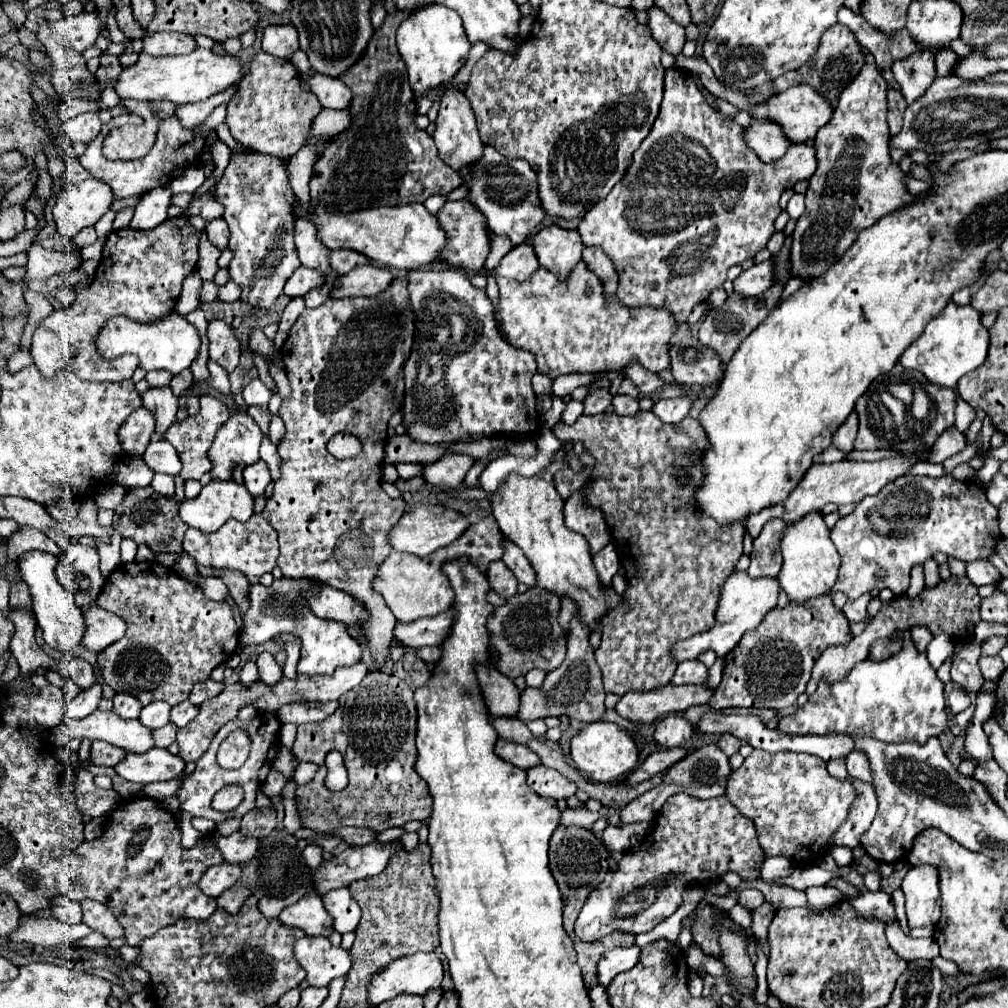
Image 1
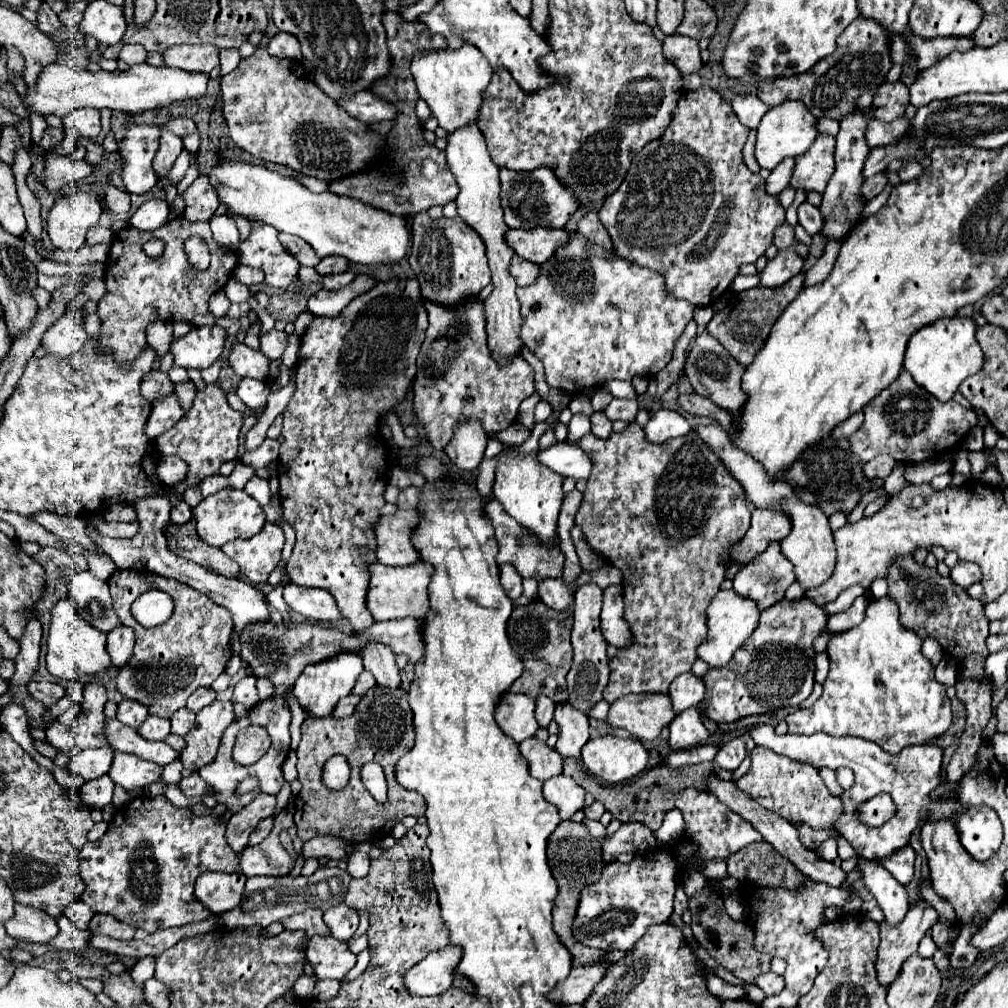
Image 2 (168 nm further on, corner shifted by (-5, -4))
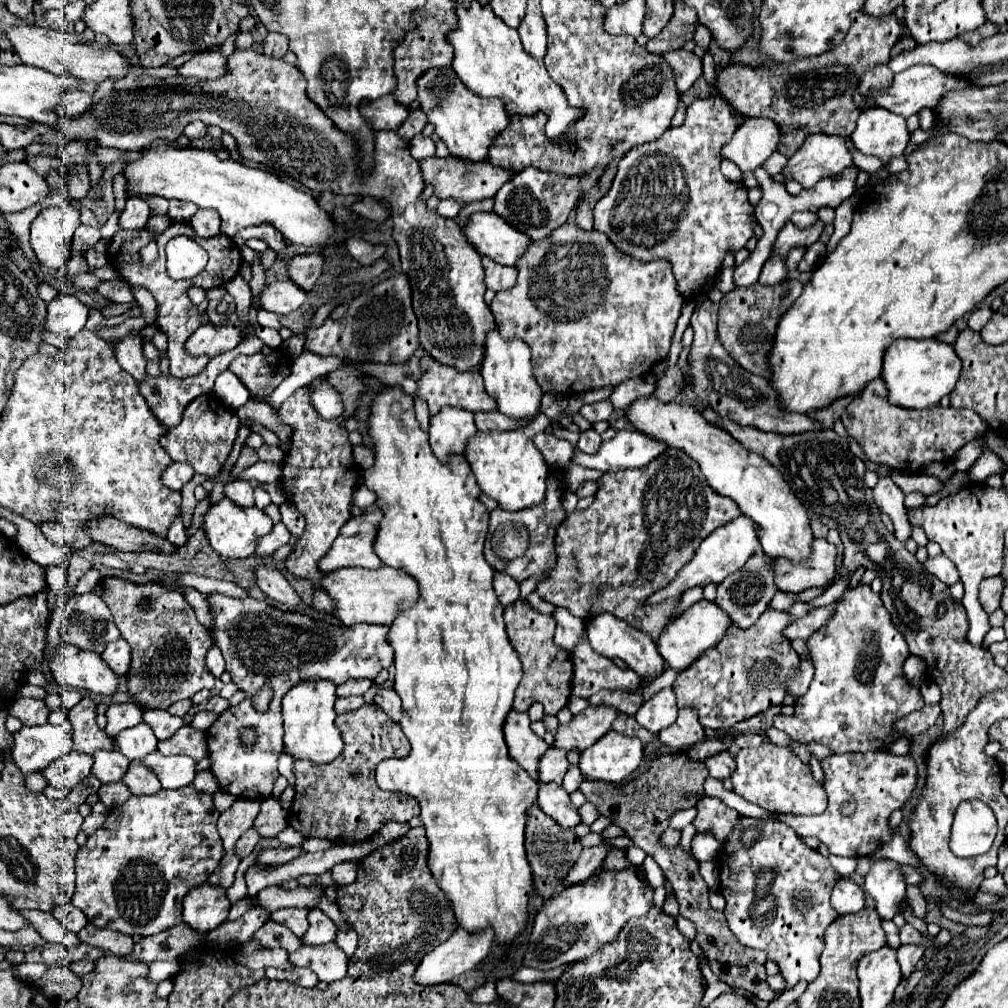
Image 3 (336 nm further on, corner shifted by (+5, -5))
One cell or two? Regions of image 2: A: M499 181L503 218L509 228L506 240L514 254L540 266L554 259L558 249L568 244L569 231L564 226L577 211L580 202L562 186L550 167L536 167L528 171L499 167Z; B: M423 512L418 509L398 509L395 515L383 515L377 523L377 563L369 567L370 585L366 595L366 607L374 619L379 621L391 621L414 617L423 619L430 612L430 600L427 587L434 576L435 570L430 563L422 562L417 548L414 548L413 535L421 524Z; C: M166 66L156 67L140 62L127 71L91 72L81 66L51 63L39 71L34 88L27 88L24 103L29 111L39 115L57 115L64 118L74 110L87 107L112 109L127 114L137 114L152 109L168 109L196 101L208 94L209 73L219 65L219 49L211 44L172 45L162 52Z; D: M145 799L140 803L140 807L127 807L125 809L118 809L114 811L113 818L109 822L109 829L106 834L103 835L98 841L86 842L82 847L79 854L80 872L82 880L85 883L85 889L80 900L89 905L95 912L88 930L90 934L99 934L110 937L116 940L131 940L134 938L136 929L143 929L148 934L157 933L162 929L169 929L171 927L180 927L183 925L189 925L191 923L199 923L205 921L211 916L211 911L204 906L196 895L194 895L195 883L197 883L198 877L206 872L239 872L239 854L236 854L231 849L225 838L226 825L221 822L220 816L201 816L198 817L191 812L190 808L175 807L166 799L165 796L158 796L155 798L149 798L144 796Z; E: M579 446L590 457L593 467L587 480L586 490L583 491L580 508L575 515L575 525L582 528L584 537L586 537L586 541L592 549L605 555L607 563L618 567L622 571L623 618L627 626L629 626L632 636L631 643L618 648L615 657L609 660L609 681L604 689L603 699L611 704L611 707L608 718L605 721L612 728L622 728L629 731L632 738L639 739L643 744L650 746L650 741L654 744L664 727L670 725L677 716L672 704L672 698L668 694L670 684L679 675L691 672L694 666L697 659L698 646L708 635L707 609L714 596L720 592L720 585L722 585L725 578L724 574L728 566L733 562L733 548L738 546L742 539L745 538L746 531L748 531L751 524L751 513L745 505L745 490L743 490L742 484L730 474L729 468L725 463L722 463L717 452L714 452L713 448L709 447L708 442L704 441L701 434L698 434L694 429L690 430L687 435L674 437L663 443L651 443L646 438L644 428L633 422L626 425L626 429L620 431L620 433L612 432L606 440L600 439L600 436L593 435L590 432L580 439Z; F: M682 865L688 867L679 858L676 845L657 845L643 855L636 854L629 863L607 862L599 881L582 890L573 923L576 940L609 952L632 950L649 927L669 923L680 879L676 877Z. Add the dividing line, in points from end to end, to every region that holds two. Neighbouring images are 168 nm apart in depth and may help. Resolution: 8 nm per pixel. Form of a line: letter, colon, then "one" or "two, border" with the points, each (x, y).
A: two, border (563, 228), (533, 226), (531, 228), (509, 229)
B: two, border (420, 560), (406, 565), (390, 565), (377, 562)
C: two, border (166, 66), (190, 71), (206, 71), (208, 73)
D: two, border (95, 913), (110, 914), (135, 929)
E: two, border (667, 692), (630, 692), (617, 698), (611, 704)
F: one

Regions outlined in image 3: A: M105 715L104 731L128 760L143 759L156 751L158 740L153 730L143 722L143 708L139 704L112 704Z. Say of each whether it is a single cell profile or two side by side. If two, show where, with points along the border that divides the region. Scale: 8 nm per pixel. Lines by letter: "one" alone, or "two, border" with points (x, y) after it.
A: two, border (142, 721), (132, 727), (123, 729), (112, 738)

